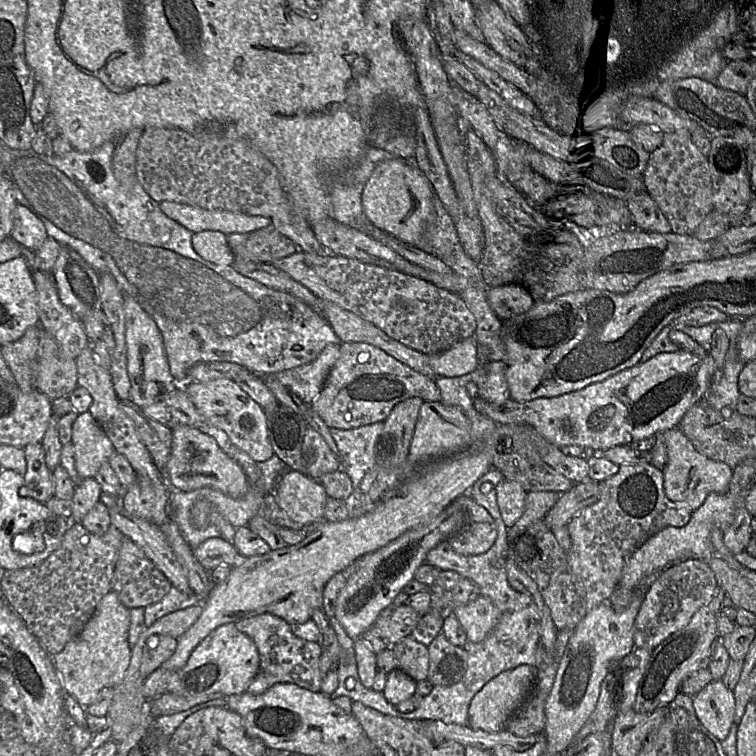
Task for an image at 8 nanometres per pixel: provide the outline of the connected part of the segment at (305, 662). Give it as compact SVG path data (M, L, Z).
M263 613L235 622L237 629L249 636L256 644L260 666L257 675L247 688L251 694L262 694L276 683L293 683L313 692L321 691L320 658L322 646L319 642L297 637L291 625L282 618Z

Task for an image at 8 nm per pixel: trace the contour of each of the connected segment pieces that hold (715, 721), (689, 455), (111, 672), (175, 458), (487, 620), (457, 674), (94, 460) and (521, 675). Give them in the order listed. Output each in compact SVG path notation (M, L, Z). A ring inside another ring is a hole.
M722 680L712 681L694 695L693 707L700 723L718 740L728 736L736 712L735 697Z
M679 427L664 431L661 437L668 451L668 461L664 469L664 490L670 500L685 502L694 511L703 504L709 494L727 490L734 468L700 453Z
M111 590L100 600L82 631L61 652L51 656L64 691L74 696L81 706L86 708L102 689L115 688L123 680L132 652L128 641L129 627L130 610Z
M179 426L172 430L171 453L166 466L169 490L192 491L212 488L232 498L242 498L248 489L247 478L240 465L231 459L215 439L190 426Z
M481 594L467 604L453 607L450 612L465 629L467 640L473 643L483 641L500 618L500 610L490 598Z
M441 631L428 645L428 680L435 685L449 686L459 682L464 676L468 653L464 647L453 645Z
M89 411L79 414L76 418L72 428L71 443L75 449L76 469L83 480L95 477L99 468L109 462L115 451L111 440Z
M519 665L501 672L487 682L472 698L468 708L468 723L472 729L498 732L506 729L508 720L526 703L532 694L537 668L531 665Z

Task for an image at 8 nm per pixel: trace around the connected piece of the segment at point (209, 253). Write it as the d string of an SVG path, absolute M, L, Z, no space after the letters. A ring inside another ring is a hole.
M205 230L193 233L191 242L204 260L217 265L233 265L234 256L222 232Z

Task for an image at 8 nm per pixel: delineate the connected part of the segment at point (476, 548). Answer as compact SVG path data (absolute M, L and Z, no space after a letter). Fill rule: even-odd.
M468 494L456 499L465 512L466 519L461 529L446 541L457 553L471 556L486 553L495 543L498 531L495 520Z

